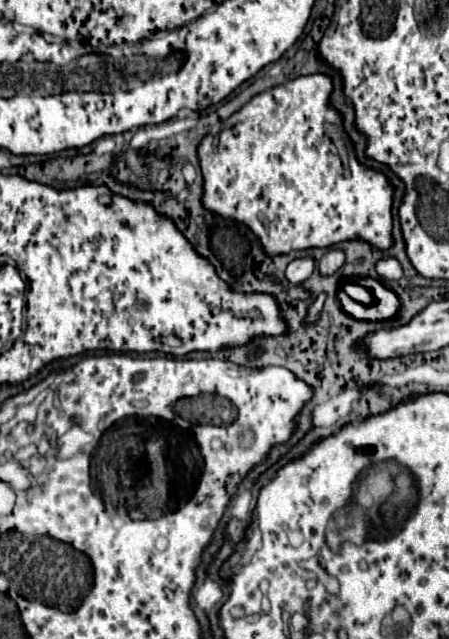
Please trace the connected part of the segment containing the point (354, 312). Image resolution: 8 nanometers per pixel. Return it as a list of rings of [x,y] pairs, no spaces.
[[[359,278],[357,284],[365,286],[371,292],[373,304],[359,304],[339,290],[337,302],[343,312],[347,312],[351,318],[357,318],[357,320],[387,320],[397,314],[399,298],[393,290],[385,288],[379,280],[373,280],[373,278]]]

